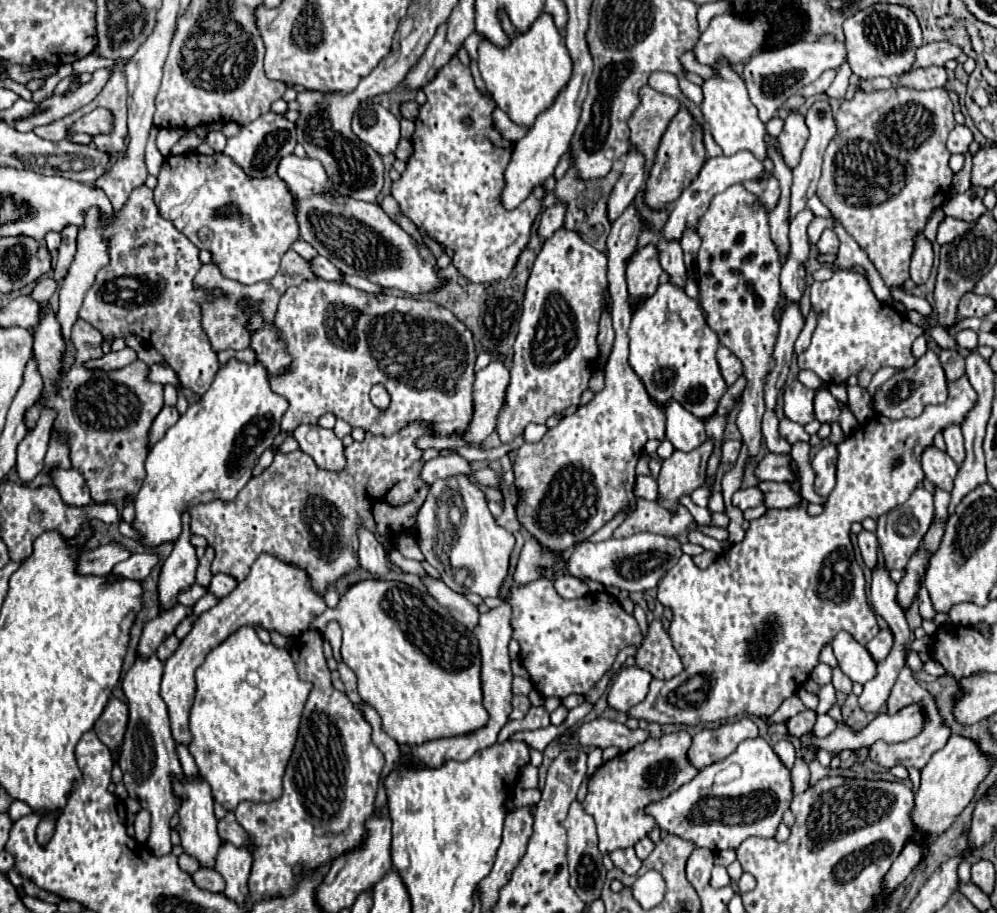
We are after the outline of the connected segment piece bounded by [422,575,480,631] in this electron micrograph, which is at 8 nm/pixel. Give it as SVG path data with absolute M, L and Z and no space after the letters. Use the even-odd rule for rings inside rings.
M424 575L422 577L424 587L428 589L428 593L444 607L448 609L448 613L460 621L462 625L466 625L470 631L474 631L478 627L478 607L474 603L470 603L462 593L452 591L450 587L446 587L440 579L432 577L432 575Z

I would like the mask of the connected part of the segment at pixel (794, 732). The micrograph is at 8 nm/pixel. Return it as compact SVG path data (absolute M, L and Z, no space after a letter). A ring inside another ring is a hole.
M804 709L802 713L788 717L784 721L784 725L788 729L788 737L794 737L794 739L800 739L804 733L812 731L814 723L816 723L816 711L812 711L812 709Z

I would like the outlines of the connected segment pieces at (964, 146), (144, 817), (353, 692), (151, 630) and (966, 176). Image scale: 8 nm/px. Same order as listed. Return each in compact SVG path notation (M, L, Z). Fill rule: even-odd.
M956 125L948 137L950 153L966 153L972 139L974 137L972 137L972 131L968 129L968 125Z
M140 809L136 813L136 821L134 821L134 829L136 829L136 839L140 843L146 843L148 835L150 835L150 813L146 809Z
M344 661L338 663L338 671L340 671L340 679L342 679L344 687L346 687L346 695L348 695L348 699L350 699L354 705L364 703L364 701L360 699L360 695L358 695L358 689L356 689L356 675L354 675L354 671L348 669L348 667L344 665Z
M176 605L174 609L170 611L164 611L160 613L156 619L148 621L142 629L142 637L140 637L140 643L138 643L138 649L136 649L136 655L142 657L142 659L148 659L152 657L152 653L156 653L156 647L168 637L174 633L176 625L186 617L190 615L190 607L184 607L184 605Z
M968 151L968 153L964 155L964 159L966 159L966 161L964 161L962 171L954 175L952 193L964 193L964 191L968 191L968 187L970 187L970 177L972 177L972 153Z

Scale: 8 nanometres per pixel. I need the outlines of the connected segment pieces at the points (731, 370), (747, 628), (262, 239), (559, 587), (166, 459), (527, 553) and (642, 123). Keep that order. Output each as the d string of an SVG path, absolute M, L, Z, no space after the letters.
M724 345L718 347L718 353L716 353L716 359L718 359L718 365L720 365L720 371L722 371L722 377L726 381L726 385L734 385L734 381L742 375L742 363L740 359Z
M968 375L950 381L948 391L950 395L944 405L926 407L916 419L890 421L876 415L880 419L874 417L838 443L836 487L828 497L822 515L810 517L806 499L800 501L800 509L768 509L760 519L750 521L744 541L734 543L708 569L698 569L690 555L680 557L676 567L672 567L672 571L668 571L658 583L658 601L674 613L668 633L682 657L684 671L670 681L652 681L646 699L632 707L628 717L658 725L672 723L688 727L696 727L706 721L714 723L732 719L738 717L738 713L768 717L808 679L812 669L818 665L820 649L836 633L846 631L860 645L866 645L878 635L880 627L876 623L876 615L866 599L864 573L854 557L850 525L866 517L880 517L902 505L918 483L922 483L924 473L920 467L920 451L932 445L934 435L948 427L948 423L962 423L964 415L976 403L976 391L972 389Z
M226 153L168 155L154 189L160 215L184 233L198 249L212 253L212 263L226 279L242 285L268 281L280 269L282 255L300 239L294 201L278 177L248 177Z
M570 573L560 575L560 577L554 581L554 589L556 589L558 595L564 597L564 599L578 599L578 597L588 595L588 591L590 591L584 581L572 577Z
M234 357L228 359L228 363L218 369L210 389L200 397L200 401L190 403L188 411L180 415L178 423L172 425L148 453L146 479L134 501L134 527L142 533L142 543L156 547L166 541L176 541L182 531L182 511L212 499L234 499L252 477L252 467L256 465L258 457L268 449L268 445L274 443L278 431L282 431L280 423L286 409L288 401L270 389L270 373L264 363L246 363Z
M526 535L526 545L520 553L520 559L518 559L518 567L516 567L516 573L514 573L514 581L516 585L524 585L532 579L540 579L542 575L536 571L540 565L542 567L550 567L554 561L554 557L542 549L530 535Z
M650 85L640 89L640 105L628 119L630 145L646 159L646 173L654 165L654 157L668 123L680 111L682 101L654 91Z

